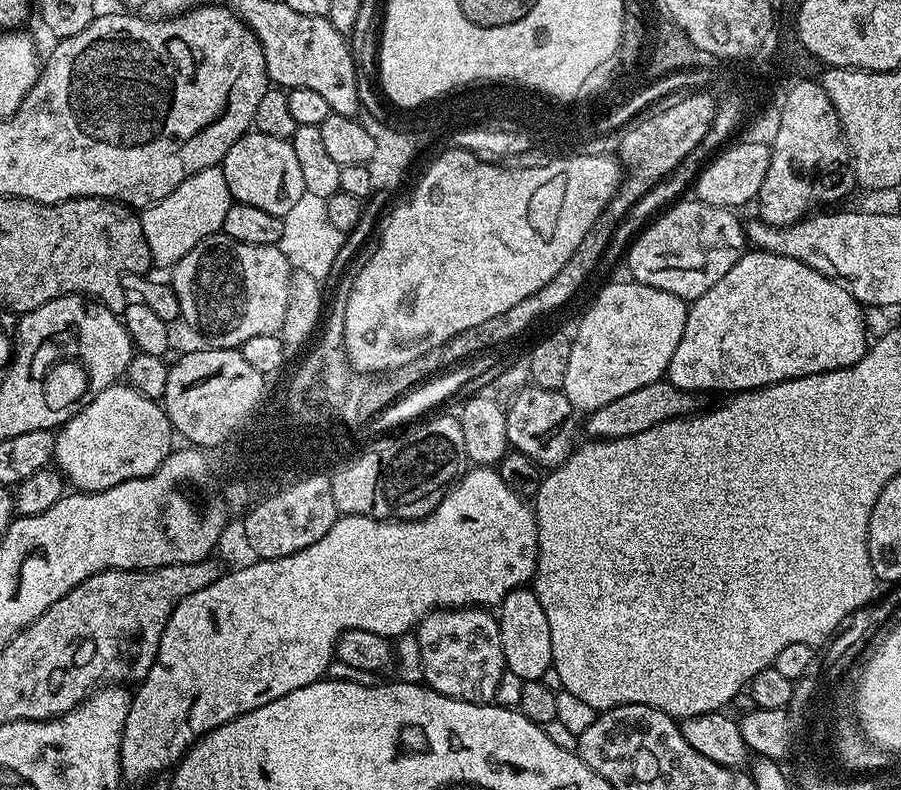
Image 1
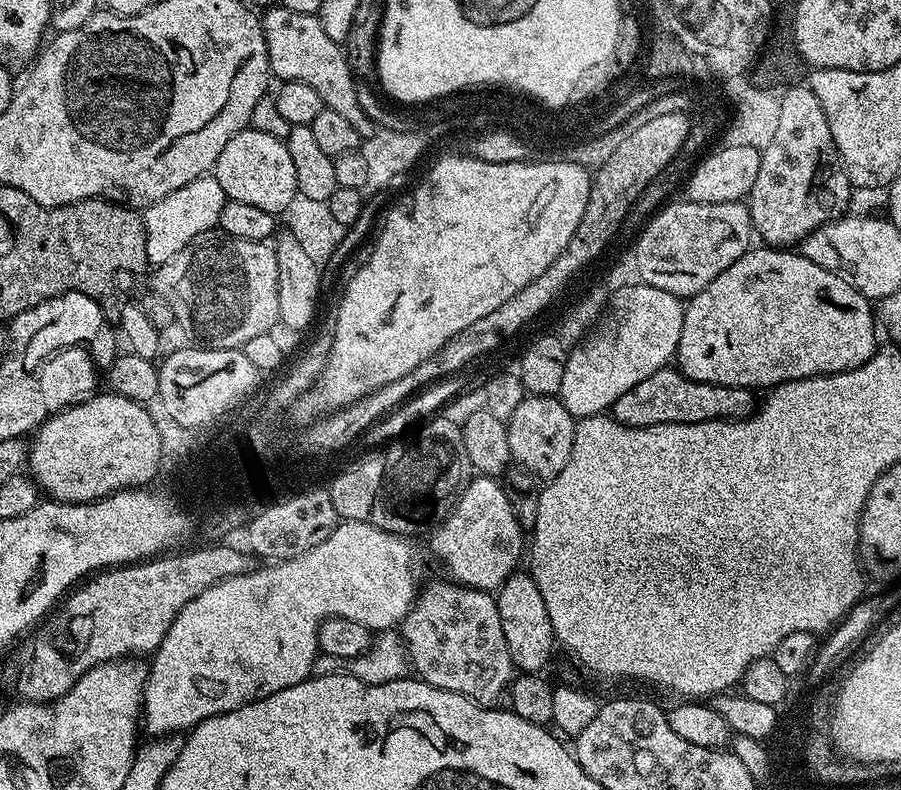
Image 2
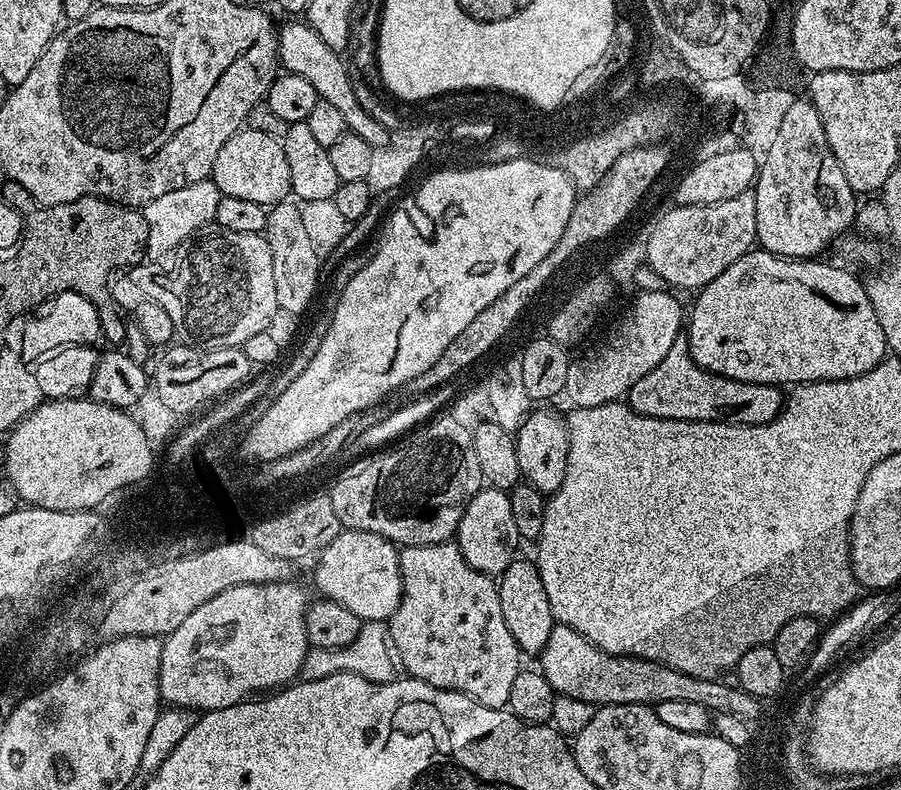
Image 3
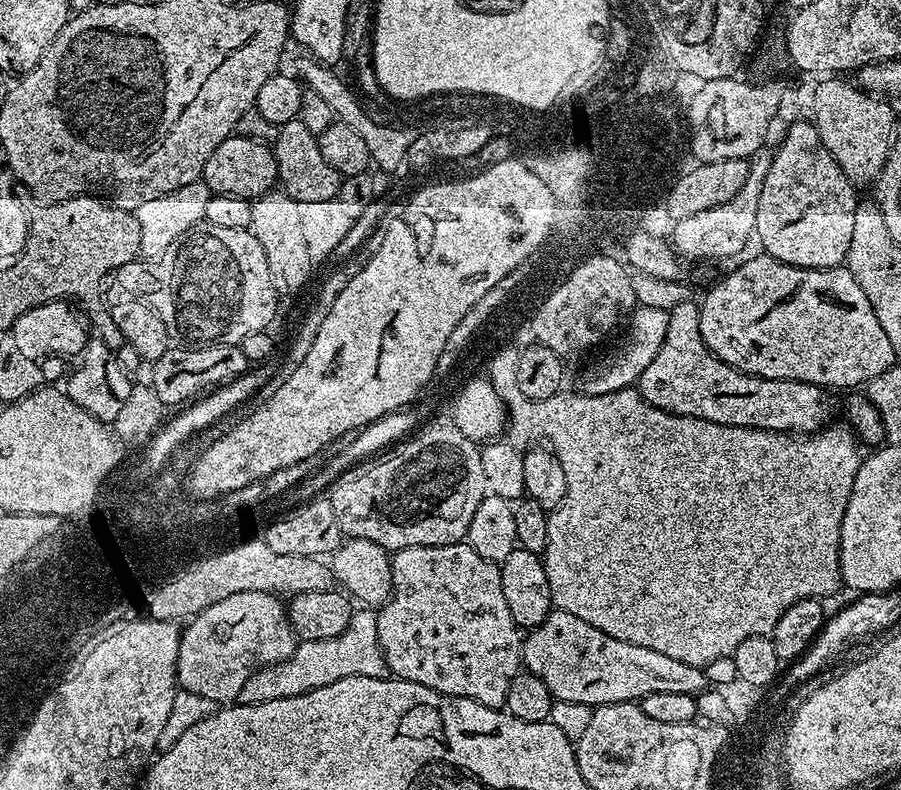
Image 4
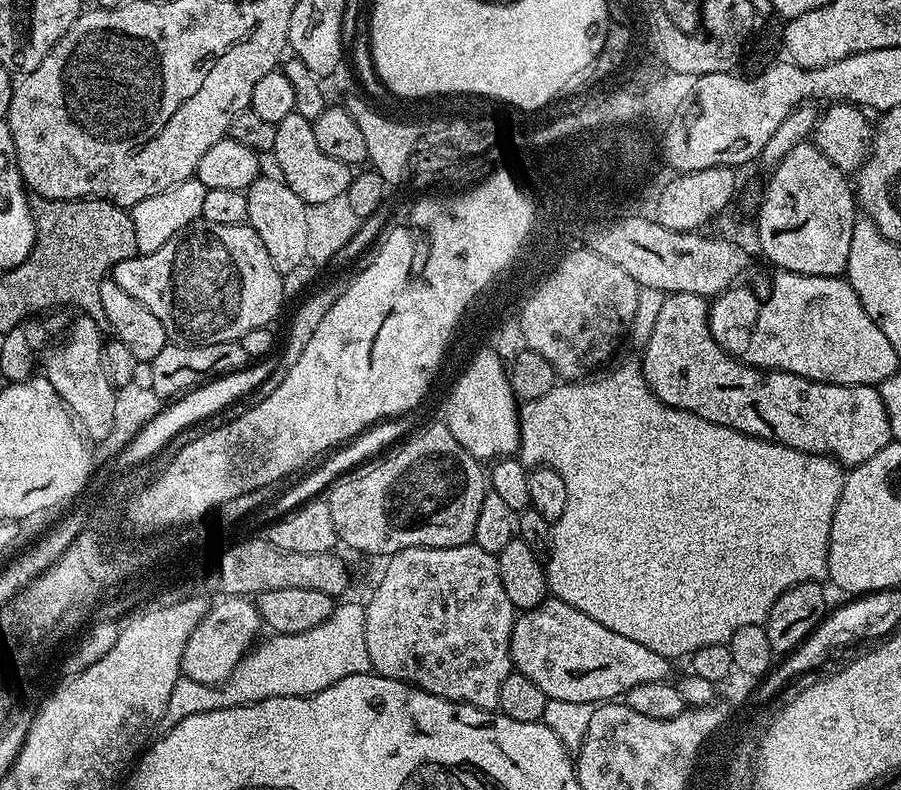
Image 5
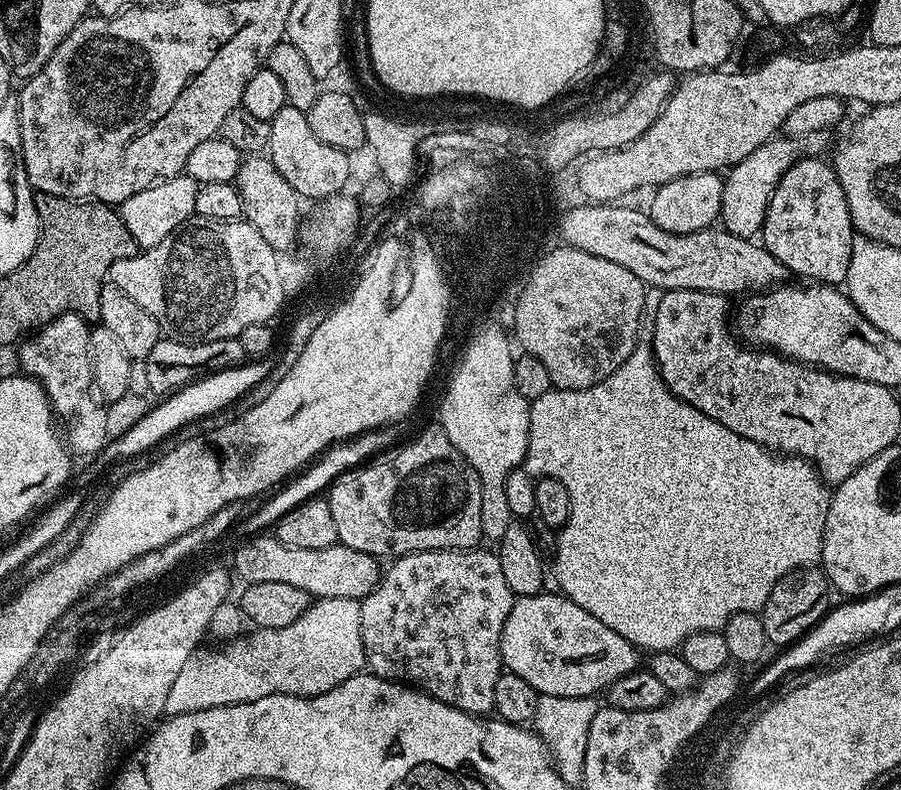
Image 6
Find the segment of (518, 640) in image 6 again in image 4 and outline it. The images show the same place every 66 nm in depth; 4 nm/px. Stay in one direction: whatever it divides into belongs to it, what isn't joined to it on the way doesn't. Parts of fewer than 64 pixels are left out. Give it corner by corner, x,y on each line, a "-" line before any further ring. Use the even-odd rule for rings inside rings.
559,610
549,612
540,625
523,637
522,664
527,671
546,682
546,690
550,690
553,701
582,702
593,706
631,704
643,700
646,694
690,694
696,697
709,687
703,668
690,666
690,662
678,662
678,658
658,654
658,650
646,650
646,646
634,646
634,642
610,638
608,634
602,634
602,630
582,622
582,618

